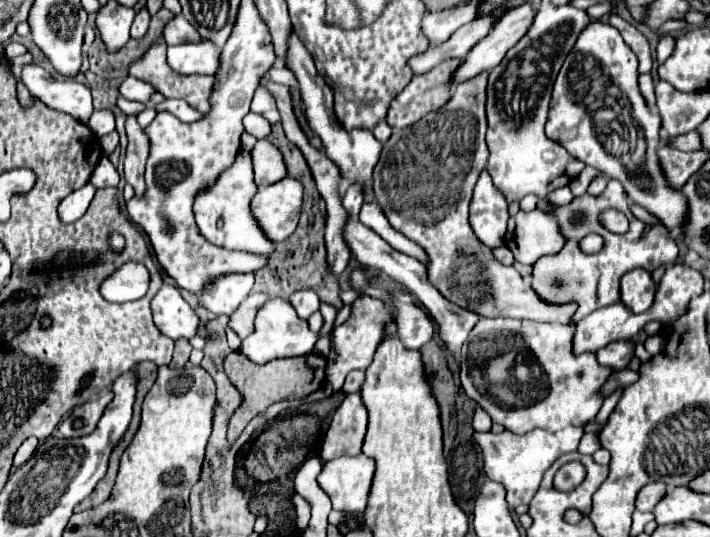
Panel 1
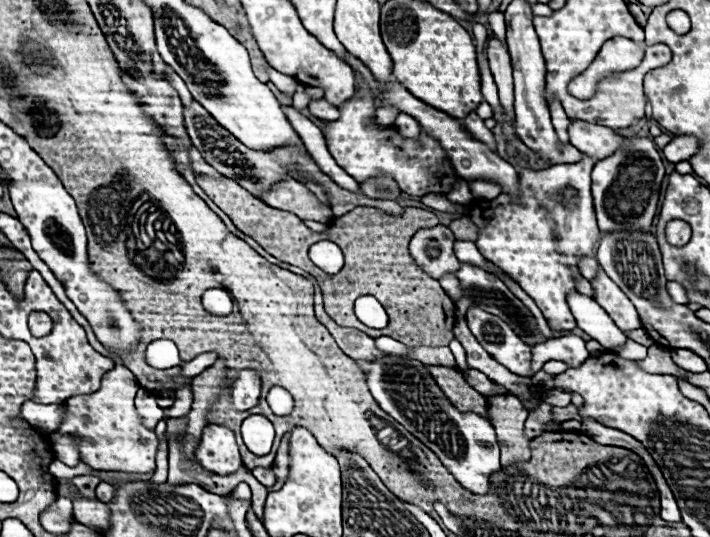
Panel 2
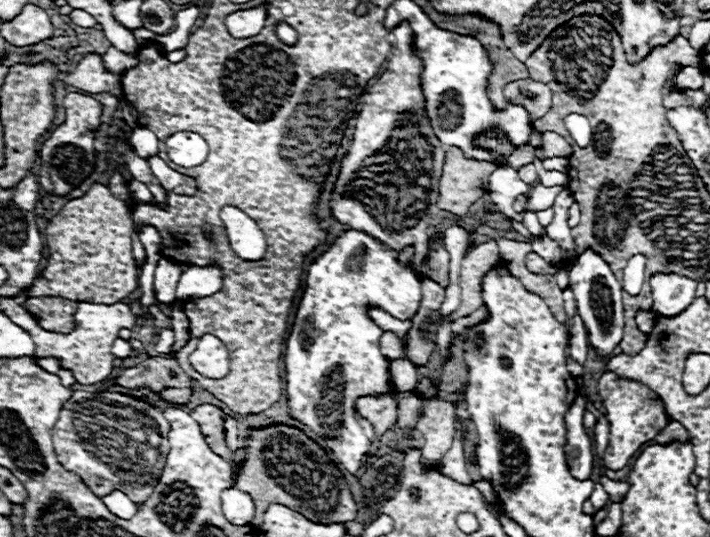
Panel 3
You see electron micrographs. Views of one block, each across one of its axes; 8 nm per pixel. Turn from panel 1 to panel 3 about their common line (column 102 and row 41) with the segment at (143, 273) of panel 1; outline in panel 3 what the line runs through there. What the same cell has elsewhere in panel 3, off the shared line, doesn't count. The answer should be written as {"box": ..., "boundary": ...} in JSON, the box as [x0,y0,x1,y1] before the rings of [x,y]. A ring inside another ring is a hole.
{"box":[276,22,298,46],"boundary":[[[278,22],[278,26],[276,26],[276,36],[278,36],[284,44],[288,44],[288,46],[294,46],[296,40],[298,40],[296,30],[294,30],[292,26],[288,26],[286,22]]]}

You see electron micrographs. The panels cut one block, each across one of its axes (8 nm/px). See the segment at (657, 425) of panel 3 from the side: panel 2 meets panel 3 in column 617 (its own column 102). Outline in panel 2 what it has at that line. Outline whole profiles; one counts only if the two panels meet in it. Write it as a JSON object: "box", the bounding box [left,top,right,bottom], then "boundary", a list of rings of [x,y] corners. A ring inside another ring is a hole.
{"box":[58,366,158,476],"boundary":[[[116,366],[102,376],[102,386],[94,394],[66,400],[66,418],[58,432],[80,434],[78,446],[82,462],[106,472],[128,472],[140,476],[154,474],[158,436],[156,430],[146,428],[142,418],[136,414],[134,397],[139,388],[136,376],[128,368]],[[140,438],[146,438],[148,444],[140,444]]]}

